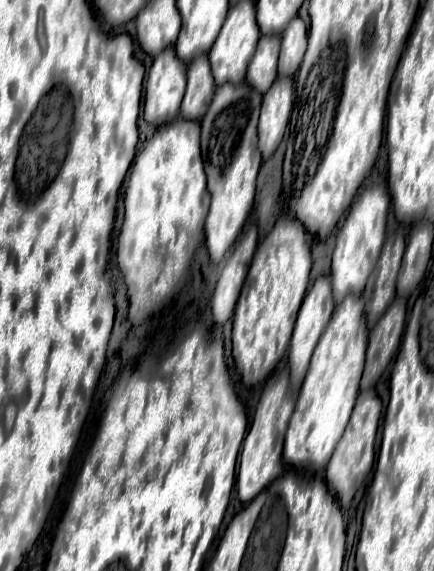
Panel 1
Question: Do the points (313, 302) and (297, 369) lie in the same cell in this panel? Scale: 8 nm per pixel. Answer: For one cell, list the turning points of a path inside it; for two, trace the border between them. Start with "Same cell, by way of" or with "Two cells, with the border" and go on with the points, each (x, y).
Same cell, by way of (298, 356)

